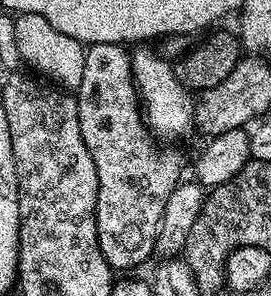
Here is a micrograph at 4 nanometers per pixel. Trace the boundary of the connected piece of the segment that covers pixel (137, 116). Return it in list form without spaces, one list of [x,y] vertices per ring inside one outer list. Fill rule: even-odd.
[[[90,44],[85,47],[85,51],[84,80],[80,80],[76,97],[80,116],[80,136],[84,136],[84,144],[88,144],[88,152],[96,164],[96,228],[100,252],[104,252],[104,260],[108,260],[111,270],[130,272],[133,266],[148,261],[150,253],[155,253],[168,196],[183,177],[182,158],[178,154],[161,154],[158,151],[159,143],[147,127],[138,91],[134,85],[134,73],[130,70],[131,51],[122,44]]]

